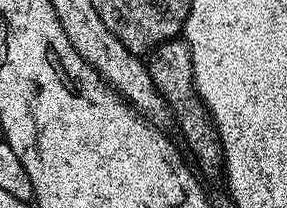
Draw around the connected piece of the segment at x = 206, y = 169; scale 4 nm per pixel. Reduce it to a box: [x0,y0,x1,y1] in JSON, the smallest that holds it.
[147,40,224,179]

